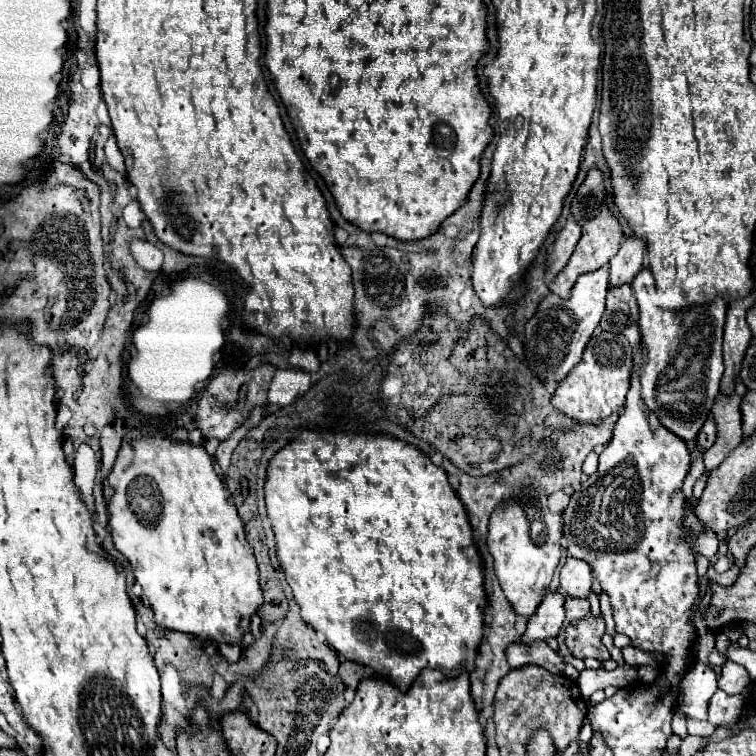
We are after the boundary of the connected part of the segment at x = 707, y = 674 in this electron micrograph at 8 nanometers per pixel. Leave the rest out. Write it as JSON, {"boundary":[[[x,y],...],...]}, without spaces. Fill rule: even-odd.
{"boundary":[[[695,662],[695,666],[687,672],[683,680],[679,694],[679,708],[689,718],[707,720],[707,704],[713,690],[717,690],[717,674],[713,666]]]}

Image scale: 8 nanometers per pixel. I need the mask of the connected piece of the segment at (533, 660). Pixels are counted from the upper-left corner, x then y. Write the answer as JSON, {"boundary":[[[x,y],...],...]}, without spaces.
{"boundary":[[[511,642],[505,650],[511,668],[521,668],[527,664],[537,664],[547,668],[551,674],[563,674],[565,660],[547,646],[547,642]]]}

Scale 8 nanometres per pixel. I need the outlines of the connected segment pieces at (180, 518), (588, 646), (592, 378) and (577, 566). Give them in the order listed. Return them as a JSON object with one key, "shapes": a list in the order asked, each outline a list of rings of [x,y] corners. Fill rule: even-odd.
{"shapes":[[[[176,428],[171,434],[162,434],[161,440],[157,437],[142,437],[135,440],[139,436],[137,430],[127,430],[127,440],[123,440],[119,456],[115,460],[113,472],[109,476],[111,486],[115,488],[113,498],[109,500],[109,524],[111,524],[111,536],[113,536],[113,544],[115,548],[129,560],[129,564],[133,566],[133,574],[137,578],[137,582],[143,588],[143,594],[147,596],[147,600],[151,602],[151,608],[155,612],[155,622],[167,630],[173,632],[185,632],[195,636],[201,642],[213,640],[217,644],[221,642],[229,642],[229,644],[241,644],[243,634],[247,632],[247,624],[251,622],[251,618],[257,614],[261,602],[263,602],[263,592],[259,586],[259,570],[257,570],[257,560],[253,556],[253,548],[247,544],[245,534],[243,534],[243,522],[237,514],[235,508],[235,500],[233,494],[229,492],[229,488],[223,486],[221,478],[217,476],[217,472],[213,472],[213,462],[207,456],[207,452],[203,450],[203,446],[193,446],[189,442],[189,434],[184,428]]],[[[591,614],[583,620],[571,622],[565,630],[565,644],[569,652],[575,658],[597,658],[597,660],[609,660],[609,650],[601,644],[601,636],[605,634],[605,622],[603,618],[593,618]]],[[[603,330],[595,332],[589,340],[581,362],[569,372],[569,378],[561,380],[553,404],[577,422],[599,422],[611,414],[619,414],[625,406],[625,394],[629,390],[629,378],[633,370],[633,350],[623,334],[607,336]]],[[[567,558],[561,568],[561,588],[571,598],[587,598],[591,594],[591,568],[583,560]]]]}

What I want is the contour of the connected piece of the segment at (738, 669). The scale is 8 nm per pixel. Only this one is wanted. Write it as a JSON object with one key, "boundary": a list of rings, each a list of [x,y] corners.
{"boundary":[[[727,660],[721,667],[721,676],[719,676],[719,688],[727,694],[741,694],[745,686],[749,686],[751,678],[749,672],[731,660]]]}

